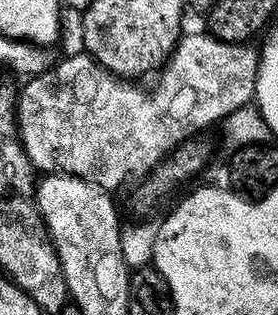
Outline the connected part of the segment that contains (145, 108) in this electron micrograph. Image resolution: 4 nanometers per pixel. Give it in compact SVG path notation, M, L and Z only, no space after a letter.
M189 33L182 34L174 48L173 54L166 60L163 67L161 67L159 74L156 76L157 88L154 91L144 91L136 82L126 78L120 78L112 74L107 69L94 60L89 54L79 51L77 55L69 57L64 56L60 58L58 64L43 72L42 74L28 78L25 88L20 88L17 99L17 129L21 143L24 145L24 151L28 155L28 159L32 161L36 170L46 174L67 174L77 176L91 184L108 189L110 191L117 191L117 188L123 186L125 183L132 184L140 181L149 174L150 169L164 159L170 151L173 151L183 142L184 139L194 138L198 133L205 133L212 123L220 124L228 115L235 113L241 107L250 106L255 99L255 81L258 68L259 51L256 46L249 43L228 43L227 41L219 41L214 35L202 33L202 35L189 35Z

